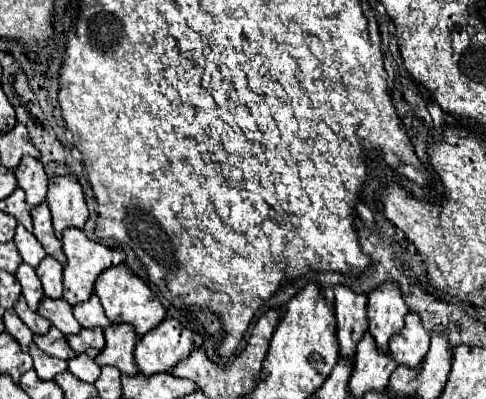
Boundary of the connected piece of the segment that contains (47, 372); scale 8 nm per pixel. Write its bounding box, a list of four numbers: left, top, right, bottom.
[30,343,66,381]

